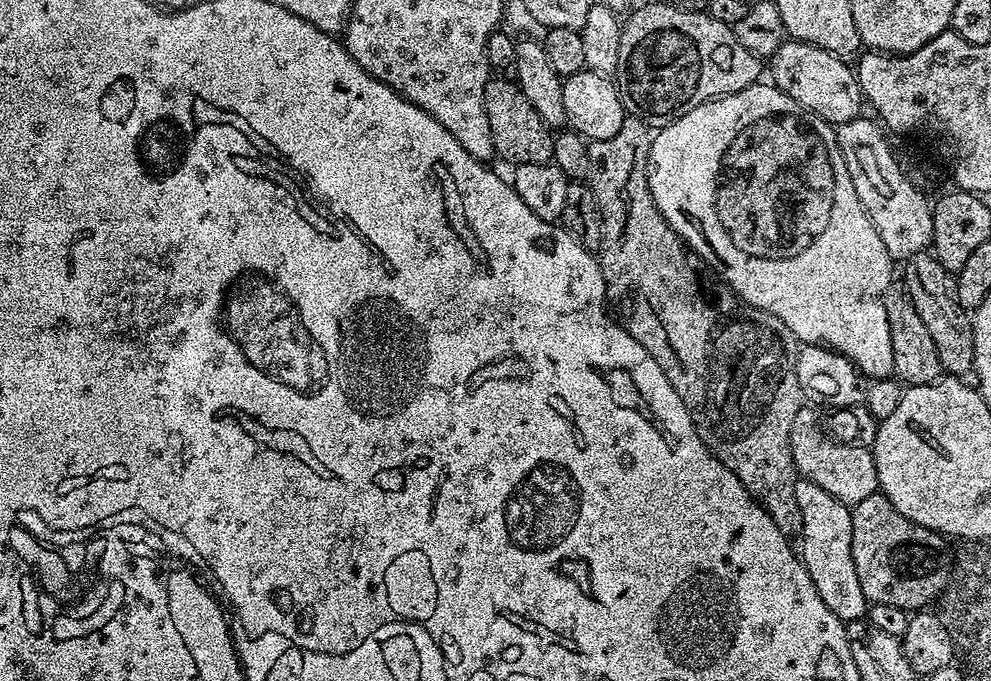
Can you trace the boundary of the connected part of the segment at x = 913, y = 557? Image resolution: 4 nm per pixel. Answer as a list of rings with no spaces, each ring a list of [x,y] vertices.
[[[879,490],[870,494],[870,498],[862,498],[862,502],[851,505],[851,510],[850,546],[854,554],[854,570],[858,570],[858,582],[862,585],[862,594],[866,594],[869,605],[924,610],[931,605],[928,604],[931,600],[936,602],[943,597],[954,571],[952,572],[952,552],[947,544],[949,541],[941,533],[931,532],[926,526],[918,526],[910,522],[910,518],[898,514],[898,510],[894,510],[892,503]]]

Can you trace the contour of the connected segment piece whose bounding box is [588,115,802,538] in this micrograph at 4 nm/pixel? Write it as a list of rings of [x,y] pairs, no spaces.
[[[625,115],[622,130],[618,130],[618,134],[614,134],[614,138],[593,140],[588,145],[590,170],[592,171],[590,187],[592,193],[598,198],[598,206],[604,223],[598,259],[608,295],[607,307],[616,323],[628,331],[630,338],[634,338],[634,342],[641,344],[646,350],[646,354],[650,354],[650,358],[654,358],[654,362],[658,362],[658,366],[662,366],[666,378],[670,378],[670,386],[674,386],[674,390],[678,390],[678,398],[682,398],[682,406],[686,406],[686,410],[690,410],[690,418],[694,422],[702,442],[706,442],[708,449],[739,478],[742,486],[746,486],[748,493],[764,507],[766,514],[770,514],[770,518],[774,518],[778,530],[782,530],[784,536],[799,537],[802,530],[802,510],[798,510],[798,498],[794,498],[794,486],[798,479],[798,473],[794,466],[792,443],[790,442],[790,430],[794,423],[794,414],[798,414],[798,410],[802,406],[798,374],[796,373],[798,341],[793,332],[774,314],[743,303],[732,287],[724,280],[717,278],[712,269],[708,267],[708,263],[684,243],[683,238],[666,222],[666,218],[662,218],[662,214],[650,194],[650,182],[648,181],[648,159],[650,158],[653,135],[653,129],[649,124],[642,122],[636,116]]]

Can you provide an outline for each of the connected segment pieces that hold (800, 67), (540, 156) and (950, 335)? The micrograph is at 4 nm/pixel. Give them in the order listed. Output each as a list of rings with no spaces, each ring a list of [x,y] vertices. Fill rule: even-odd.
[[[785,39],[782,46],[778,46],[776,53],[770,58],[772,64],[771,83],[782,94],[794,98],[798,106],[810,110],[818,118],[822,118],[830,125],[850,122],[861,115],[862,93],[860,84],[856,80],[855,71],[848,68],[843,59],[813,44],[801,40]]]
[[[492,78],[484,88],[484,105],[486,106],[486,122],[490,122],[490,138],[494,138],[494,150],[499,159],[509,160],[509,165],[517,164],[550,164],[554,154],[553,133],[538,118],[538,110],[530,106],[526,94],[511,79]]]
[[[927,251],[920,252],[903,265],[902,282],[910,290],[910,298],[914,298],[914,306],[934,338],[934,347],[938,350],[938,362],[947,375],[957,380],[967,381],[975,373],[974,366],[974,334],[969,313],[958,302],[956,277],[936,260],[935,255]]]

